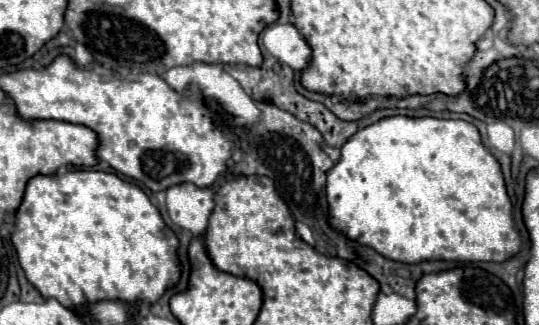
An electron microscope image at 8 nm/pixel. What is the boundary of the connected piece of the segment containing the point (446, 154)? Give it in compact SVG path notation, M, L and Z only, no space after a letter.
M388 117L358 131L342 147L342 159L328 171L326 197L332 225L350 239L402 263L422 261L494 261L502 263L520 251L498 159L482 145L478 129L462 119Z

